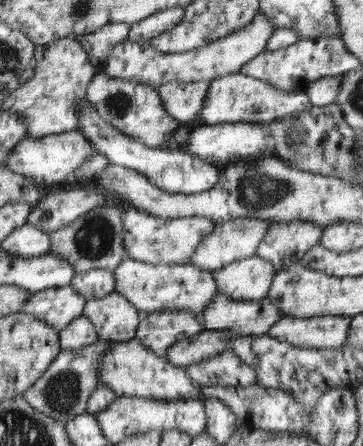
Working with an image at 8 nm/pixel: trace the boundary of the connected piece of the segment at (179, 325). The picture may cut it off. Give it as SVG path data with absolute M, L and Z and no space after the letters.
M158 311L139 322L135 336L140 342L164 357L178 339L198 334L201 327L194 313L187 311Z

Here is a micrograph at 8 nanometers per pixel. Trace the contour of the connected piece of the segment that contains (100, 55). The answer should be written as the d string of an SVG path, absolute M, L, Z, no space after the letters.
M112 23L89 35L78 36L75 41L84 46L92 61L97 64L106 61L114 46L127 40L128 33L129 25L126 23Z

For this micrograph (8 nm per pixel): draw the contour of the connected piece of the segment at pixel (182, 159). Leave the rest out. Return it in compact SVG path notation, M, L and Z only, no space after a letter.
M88 101L79 102L79 130L93 146L115 165L137 170L146 175L150 182L169 193L197 195L214 188L221 177L221 168L207 159L187 153L181 148L165 150L162 147L149 147L136 139L123 135L107 120L104 120Z

